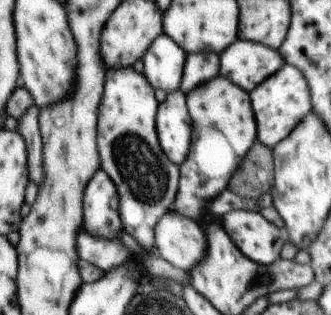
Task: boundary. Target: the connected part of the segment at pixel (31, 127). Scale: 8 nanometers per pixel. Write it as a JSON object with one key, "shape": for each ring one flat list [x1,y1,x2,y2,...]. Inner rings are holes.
{"shape":[[36,105,29,106,18,119,17,131,23,136,26,143,28,177,38,187,43,181,42,135,39,123,40,109]]}

